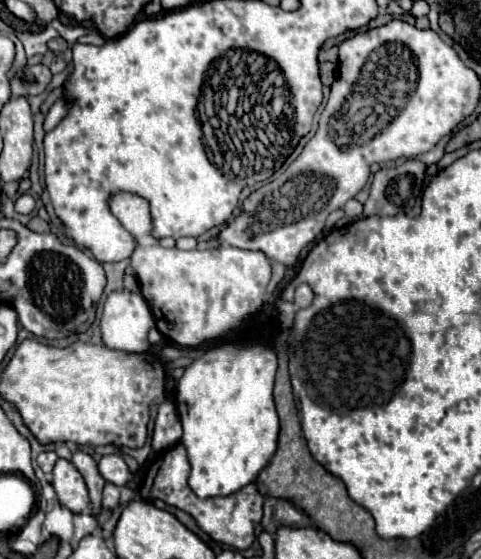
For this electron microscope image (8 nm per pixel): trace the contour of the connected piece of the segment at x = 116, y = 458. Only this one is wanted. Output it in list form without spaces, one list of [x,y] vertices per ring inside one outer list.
[[[104,455],[98,463],[98,469],[108,483],[114,483],[118,487],[126,485],[130,479],[130,469],[120,455]]]

